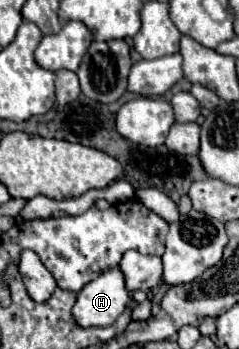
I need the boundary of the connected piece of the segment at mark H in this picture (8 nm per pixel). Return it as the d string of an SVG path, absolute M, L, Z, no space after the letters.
M115 267L115 269L109 269L109 271L101 273L95 281L87 283L77 293L77 301L71 309L71 313L73 313L75 323L81 325L81 327L109 327L123 313L123 309L129 305L129 301L131 301L131 297L125 289L125 277L123 277L121 269Z

